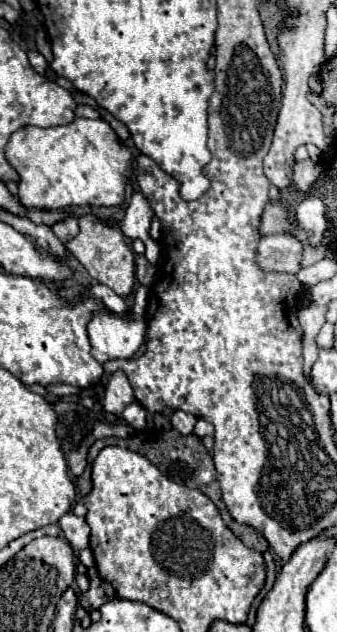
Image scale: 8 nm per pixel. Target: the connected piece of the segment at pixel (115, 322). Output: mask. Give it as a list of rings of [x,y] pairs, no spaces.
[[[138,287],[134,309],[130,317],[116,317],[112,313],[100,311],[88,325],[88,335],[92,343],[92,355],[106,363],[108,359],[132,357],[142,341],[146,331],[146,303],[148,303],[148,287]]]

